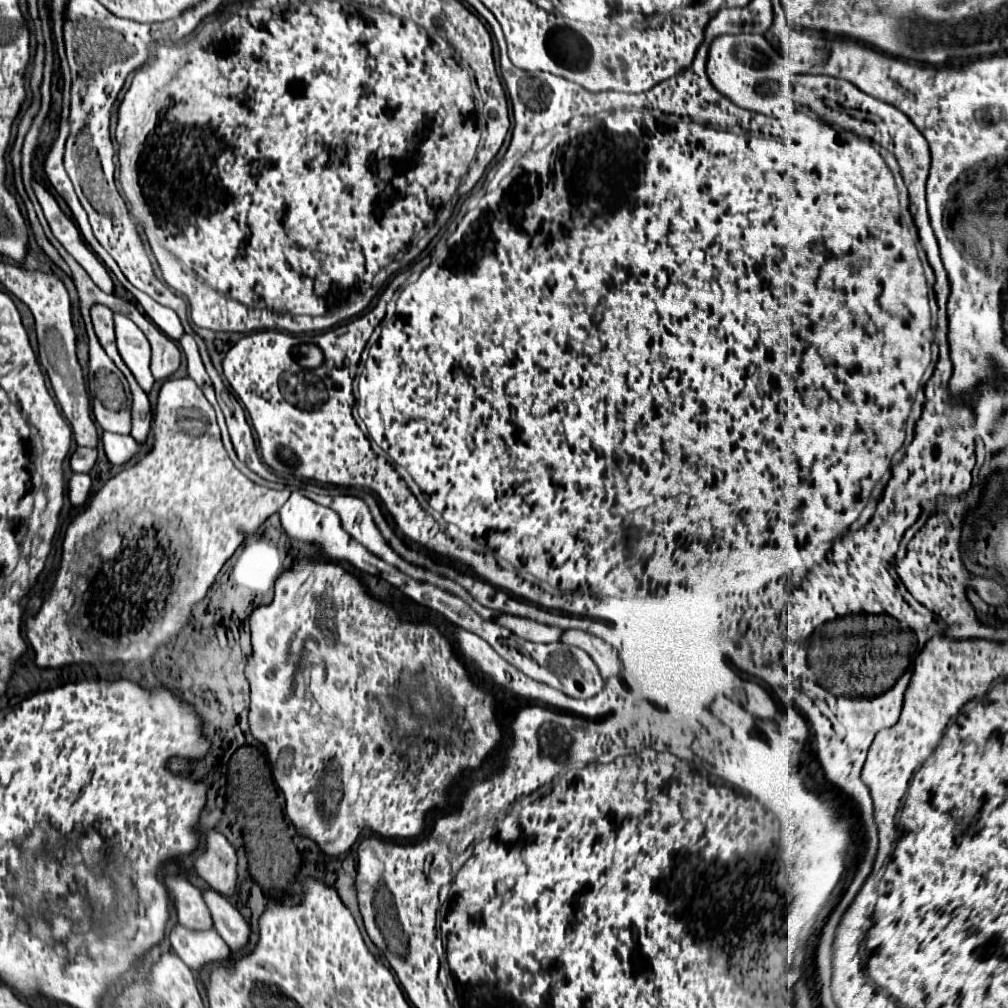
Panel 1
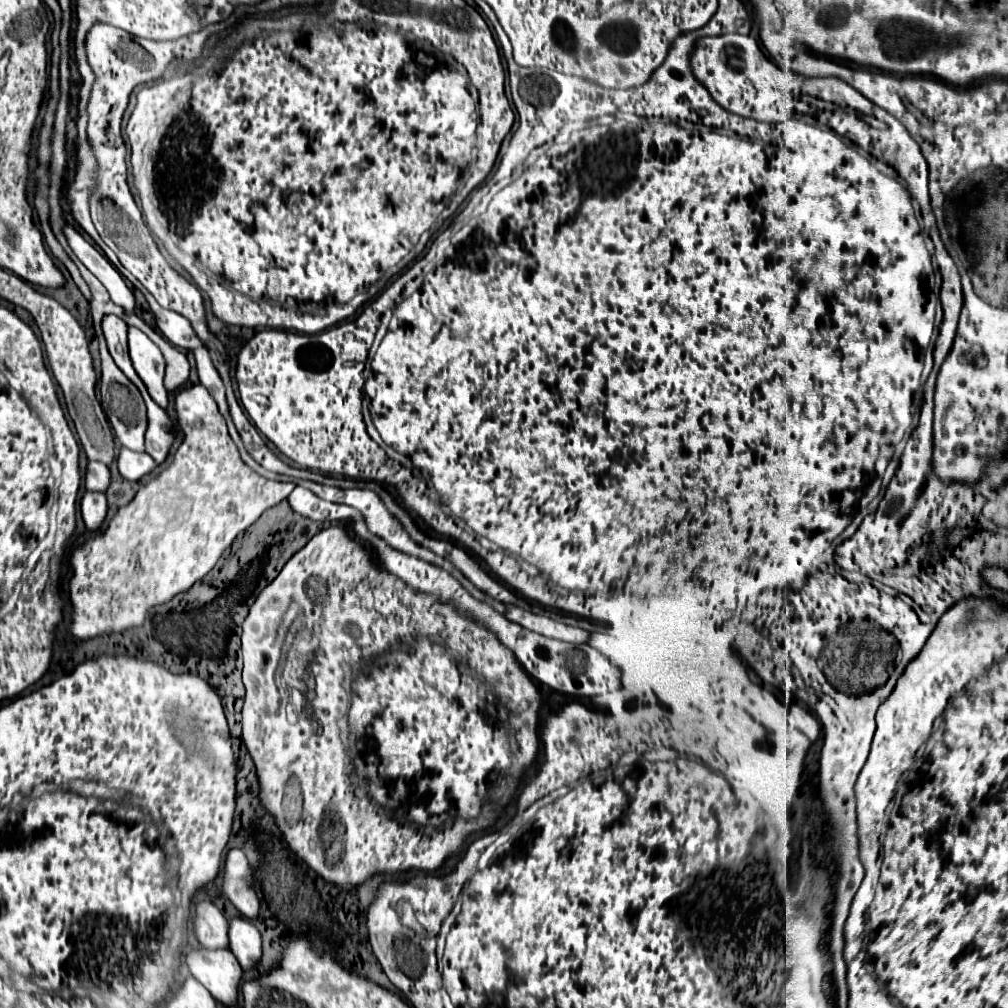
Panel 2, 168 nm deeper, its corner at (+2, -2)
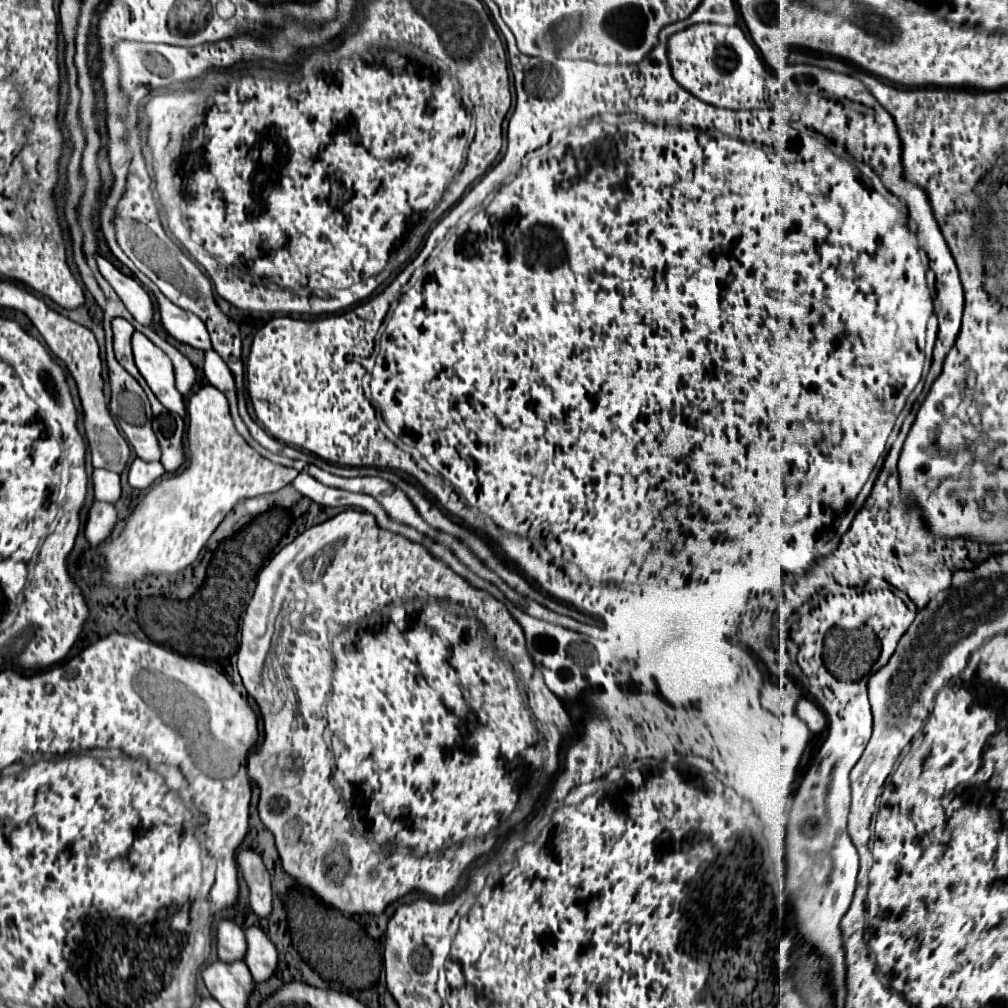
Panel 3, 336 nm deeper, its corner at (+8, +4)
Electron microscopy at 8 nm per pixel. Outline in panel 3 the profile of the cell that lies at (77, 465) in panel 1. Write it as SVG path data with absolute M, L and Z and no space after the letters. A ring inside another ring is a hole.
M95 469L93 471L93 487L95 487L95 499L115 505L121 497L121 479L117 473L107 469Z

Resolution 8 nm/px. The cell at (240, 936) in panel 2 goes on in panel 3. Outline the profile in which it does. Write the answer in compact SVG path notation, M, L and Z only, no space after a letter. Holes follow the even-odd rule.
M257 927L245 929L245 937L247 937L245 963L247 963L247 967L249 967L249 971L251 971L253 979L255 979L255 983L269 981L275 975L277 963L279 963L277 947Z

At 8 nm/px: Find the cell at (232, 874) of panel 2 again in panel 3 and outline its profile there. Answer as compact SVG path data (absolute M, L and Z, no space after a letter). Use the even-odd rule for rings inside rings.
M243 849L237 855L239 871L243 879L249 885L249 901L251 909L259 917L269 917L273 911L273 901L271 901L271 877L269 871L265 869L261 857L255 851Z

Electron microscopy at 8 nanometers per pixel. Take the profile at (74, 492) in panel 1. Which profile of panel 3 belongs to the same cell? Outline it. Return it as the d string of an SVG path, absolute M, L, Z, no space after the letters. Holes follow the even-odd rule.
M95 501L93 507L89 509L89 519L85 525L85 537L91 547L101 545L113 531L117 523L117 509L109 503Z

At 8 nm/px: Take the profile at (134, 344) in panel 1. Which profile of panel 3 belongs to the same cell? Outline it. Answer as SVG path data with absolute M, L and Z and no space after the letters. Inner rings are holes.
M135 331L133 335L133 353L139 373L143 375L155 397L163 403L163 407L185 417L187 415L185 399L175 389L175 373L171 359L139 331Z

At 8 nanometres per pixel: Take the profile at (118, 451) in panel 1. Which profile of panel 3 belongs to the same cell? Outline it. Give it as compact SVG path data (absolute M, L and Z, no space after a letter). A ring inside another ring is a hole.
M135 459L129 465L129 483L135 489L147 489L151 487L157 479L161 479L165 475L165 469L161 463L147 463L143 459Z

